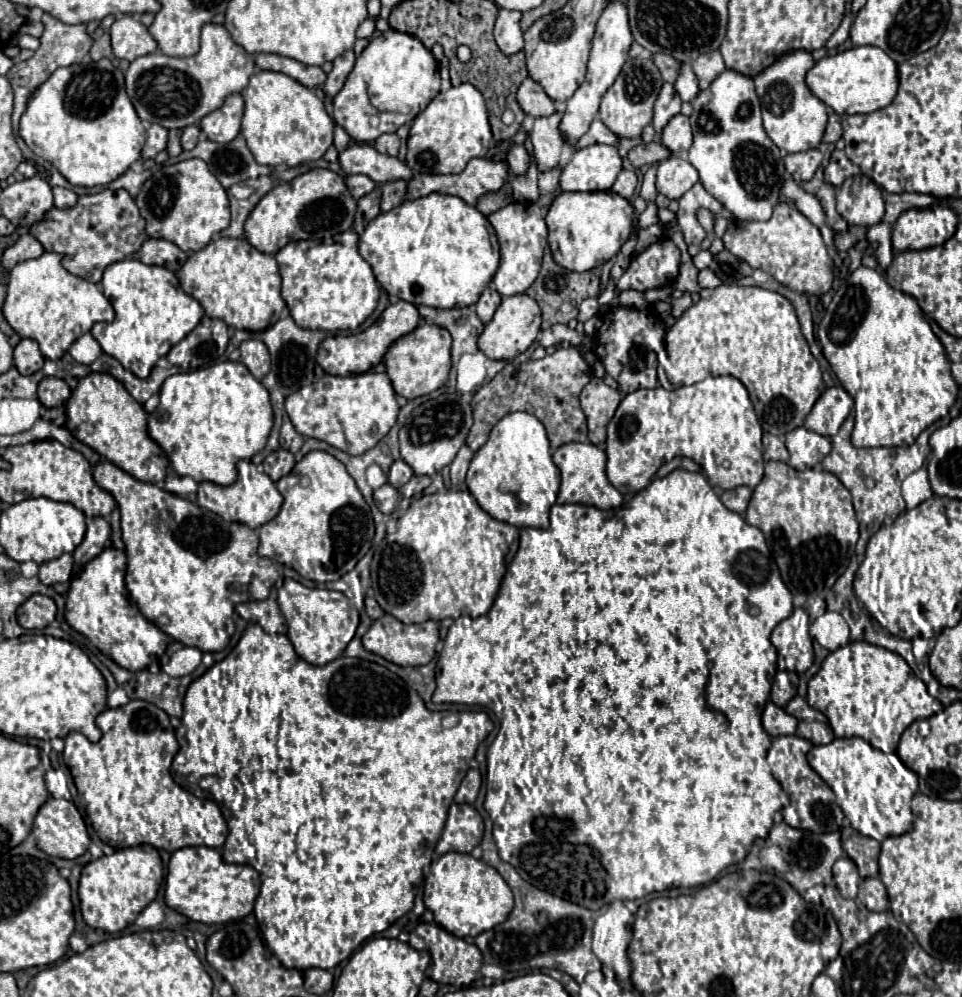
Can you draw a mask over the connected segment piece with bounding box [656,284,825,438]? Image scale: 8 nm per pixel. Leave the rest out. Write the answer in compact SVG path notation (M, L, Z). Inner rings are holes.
M729 284L701 290L699 296L701 300L685 310L666 332L664 348L661 348L665 352L656 353L659 384L674 390L707 376L729 374L749 390L755 414L765 432L783 438L789 430L803 426L825 386L791 302L759 286Z

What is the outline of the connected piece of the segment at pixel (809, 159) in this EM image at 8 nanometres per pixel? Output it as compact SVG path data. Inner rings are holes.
M807 150L807 152L797 152L797 154L787 154L783 160L785 160L787 172L795 178L795 182L803 182L803 180L813 178L823 156L819 150Z

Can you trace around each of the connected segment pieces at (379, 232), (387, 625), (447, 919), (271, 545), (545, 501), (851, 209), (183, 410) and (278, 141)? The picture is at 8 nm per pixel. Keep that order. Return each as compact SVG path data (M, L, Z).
M429 194L417 200L405 200L401 206L381 212L359 238L359 254L371 264L379 284L391 294L415 306L461 308L479 300L481 290L493 280L499 268L499 242L487 216L459 196Z
M385 614L371 624L367 634L363 636L363 646L369 652L383 656L385 660L389 660L397 666L423 666L423 664L429 664L431 658L436 655L436 645L439 640L439 628L437 628L437 622L433 620L407 626L407 624L399 622L397 618L393 618L391 614Z
M459 852L443 854L431 866L429 876L425 878L423 902L435 914L435 922L459 938L475 938L481 932L491 930L505 922L513 910L513 894L501 874L483 860Z
M313 450L277 482L283 494L279 514L259 528L259 554L297 570L313 582L339 580L367 554L375 524L369 504L345 466L331 454Z
M511 412L491 430L487 444L473 456L467 488L479 506L495 520L517 528L547 528L549 510L559 492L559 468L551 460L545 428L533 414Z
M863 176L847 178L837 190L837 212L849 226L869 228L879 224L885 214L879 186Z
M219 362L195 372L179 372L169 376L159 392L159 406L149 416L149 434L165 450L171 466L179 476L191 476L195 482L217 482L229 486L237 478L235 464L243 456L259 454L273 426L273 408L267 388L247 370L243 362Z
M257 70L243 92L245 114L241 134L247 140L257 164L277 166L281 162L299 166L319 160L333 144L333 120L329 118L321 98L307 86L299 84L283 72Z

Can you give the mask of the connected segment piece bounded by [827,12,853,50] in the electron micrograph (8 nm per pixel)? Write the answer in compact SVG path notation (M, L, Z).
M847 12L845 14L845 18L843 18L843 22L839 25L839 28L835 30L835 34L829 38L829 42L827 42L827 48L831 50L831 48L837 48L839 44L843 44L847 38L849 38L849 28L851 28L851 24L853 24L853 16L851 16L851 12Z

